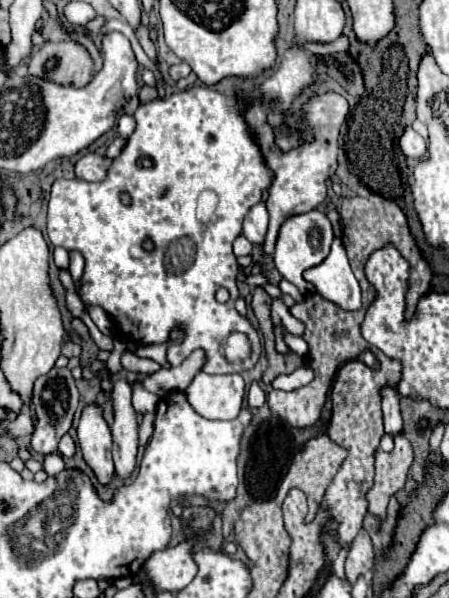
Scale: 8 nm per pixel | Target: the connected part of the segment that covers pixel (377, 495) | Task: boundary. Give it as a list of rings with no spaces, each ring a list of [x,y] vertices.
[[[396,437],[396,447],[386,453],[386,451],[376,451],[374,455],[374,485],[366,493],[368,499],[368,513],[374,515],[376,519],[386,519],[386,507],[392,495],[396,495],[400,489],[406,485],[408,469],[414,461],[414,449],[412,443],[404,437]]]

